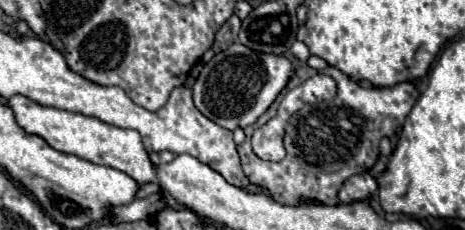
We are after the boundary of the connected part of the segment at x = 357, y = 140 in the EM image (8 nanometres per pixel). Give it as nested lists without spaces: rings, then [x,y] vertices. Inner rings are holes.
[[[309,66],[297,68],[295,76],[283,88],[283,92],[271,104],[271,108],[255,124],[245,128],[247,138],[237,148],[245,176],[253,184],[265,186],[277,202],[289,204],[289,206],[295,206],[301,202],[311,202],[311,200],[321,200],[323,204],[329,204],[329,206],[337,204],[339,202],[337,192],[339,192],[341,184],[349,176],[361,174],[361,172],[367,172],[373,168],[373,164],[379,158],[381,138],[395,138],[401,134],[401,122],[405,120],[405,116],[409,114],[409,110],[413,108],[413,104],[419,98],[419,92],[411,82],[401,82],[401,84],[395,84],[389,88],[375,88],[375,86],[365,88],[333,66],[321,70],[321,74],[327,74],[337,82],[339,90],[337,90],[335,102],[331,102],[327,106],[323,104],[323,106],[301,108],[301,114],[291,120],[291,124],[285,132],[287,160],[281,166],[277,166],[277,172],[275,172],[275,162],[265,162],[253,154],[251,134],[255,128],[263,126],[267,120],[271,120],[275,116],[279,102],[285,98],[285,94],[291,88],[303,84],[309,76],[315,76],[315,74],[319,74],[319,70],[313,70]],[[341,112],[345,112],[345,120],[341,120]]]

